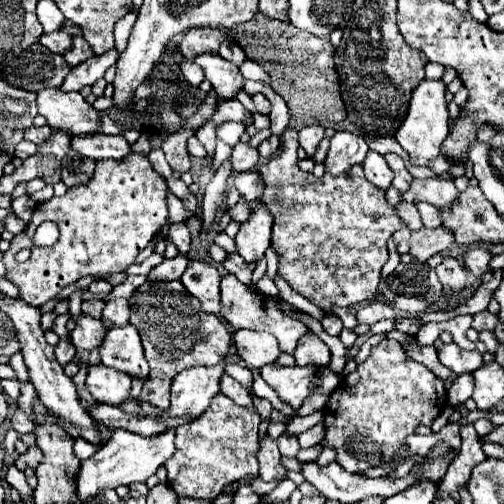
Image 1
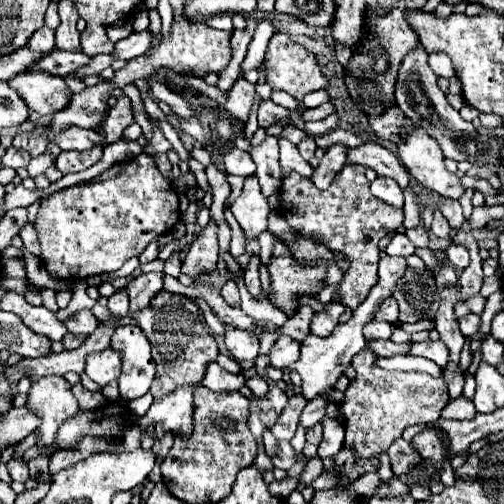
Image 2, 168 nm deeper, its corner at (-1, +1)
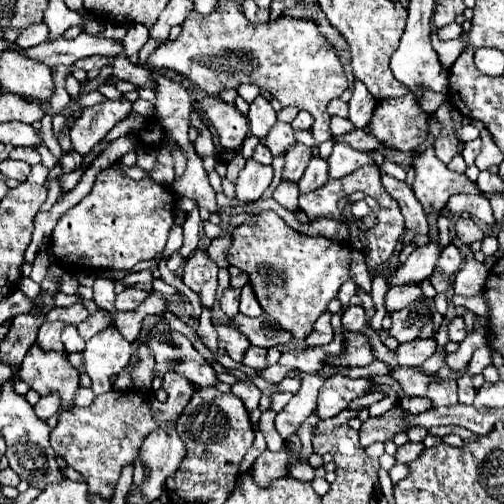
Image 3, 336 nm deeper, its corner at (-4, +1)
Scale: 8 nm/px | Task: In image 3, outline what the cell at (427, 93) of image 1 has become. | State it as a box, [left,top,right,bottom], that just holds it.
[412,147,484,213]

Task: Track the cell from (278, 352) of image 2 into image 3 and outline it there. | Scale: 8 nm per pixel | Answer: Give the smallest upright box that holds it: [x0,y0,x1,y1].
[242,347,268,371]

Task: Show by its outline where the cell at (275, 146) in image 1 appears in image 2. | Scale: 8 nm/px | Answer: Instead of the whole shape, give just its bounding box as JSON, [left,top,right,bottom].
[251,137,281,197]

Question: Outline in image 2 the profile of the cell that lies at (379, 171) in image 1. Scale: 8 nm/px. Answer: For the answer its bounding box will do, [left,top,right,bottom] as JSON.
[371,177,403,207]

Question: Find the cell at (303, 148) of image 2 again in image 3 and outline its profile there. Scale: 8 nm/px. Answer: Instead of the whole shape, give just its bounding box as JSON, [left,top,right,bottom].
[282,143,312,181]

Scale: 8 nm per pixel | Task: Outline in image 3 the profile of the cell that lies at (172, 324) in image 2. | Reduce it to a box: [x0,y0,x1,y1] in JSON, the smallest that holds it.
[150,369,194,423]

